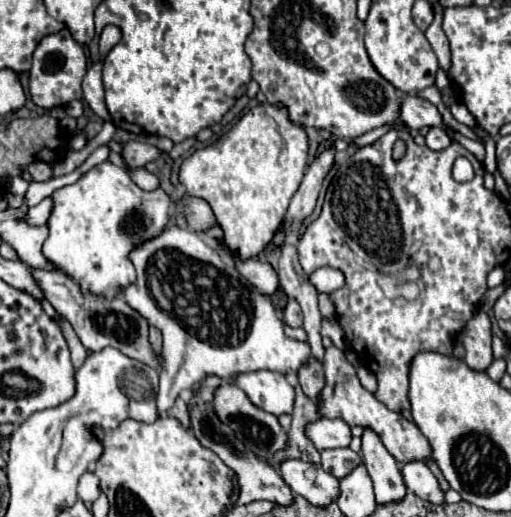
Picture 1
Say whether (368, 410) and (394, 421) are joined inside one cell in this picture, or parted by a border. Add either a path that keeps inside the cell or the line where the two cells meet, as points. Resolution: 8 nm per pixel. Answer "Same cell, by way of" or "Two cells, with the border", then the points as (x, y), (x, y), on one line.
Same cell, by way of (378, 415)

